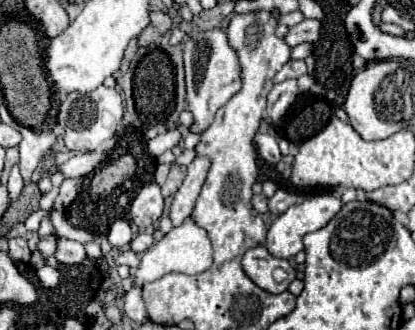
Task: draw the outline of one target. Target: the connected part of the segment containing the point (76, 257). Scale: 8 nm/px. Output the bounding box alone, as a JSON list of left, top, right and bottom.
[55,238,85,264]

